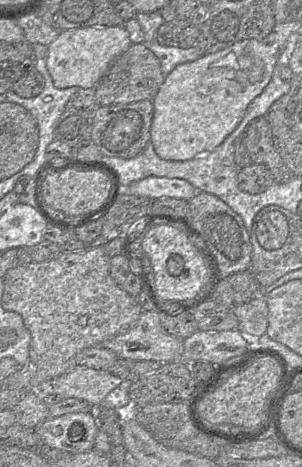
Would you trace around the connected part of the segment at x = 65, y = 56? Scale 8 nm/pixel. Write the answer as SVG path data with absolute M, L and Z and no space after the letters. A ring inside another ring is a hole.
M124 25L89 26L60 31L57 38L48 46L47 68L55 87L58 89L94 89L107 73L112 63L131 45L129 33Z

